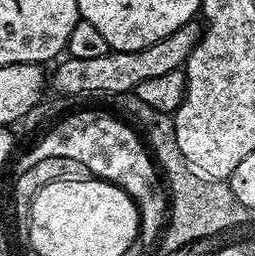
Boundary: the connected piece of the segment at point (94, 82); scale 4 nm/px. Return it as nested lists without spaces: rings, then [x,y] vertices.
[[[193,21],[182,25],[174,33],[170,33],[170,37],[162,37],[162,41],[154,41],[154,45],[146,45],[142,49],[133,51],[109,49],[98,57],[87,55],[86,57],[61,58],[55,64],[56,72],[53,75],[51,72],[50,75],[51,90],[53,87],[60,95],[109,95],[109,97],[135,91],[138,85],[142,85],[142,81],[181,70],[187,63],[190,53],[199,43],[202,31],[203,26]]]

